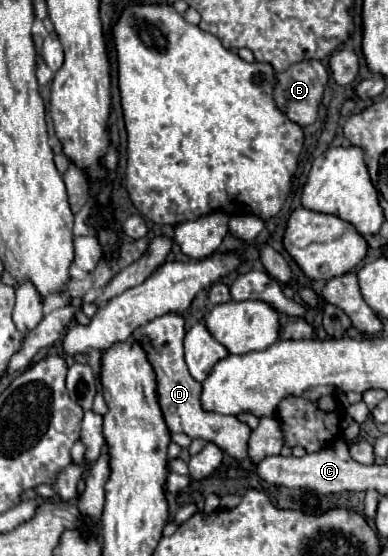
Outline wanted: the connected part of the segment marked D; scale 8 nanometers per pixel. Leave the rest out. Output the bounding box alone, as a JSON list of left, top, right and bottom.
[131,314,251,460]

